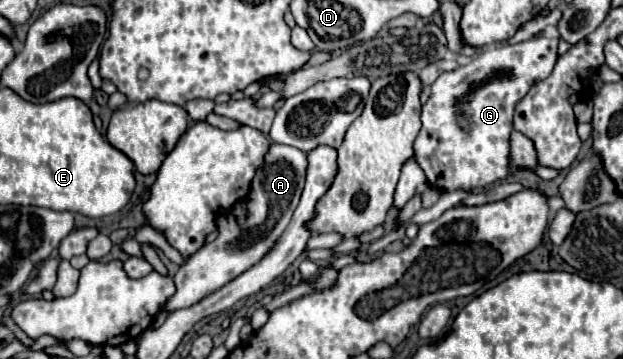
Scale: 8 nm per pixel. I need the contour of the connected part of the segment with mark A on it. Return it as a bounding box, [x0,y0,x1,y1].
[161,143,307,313]

